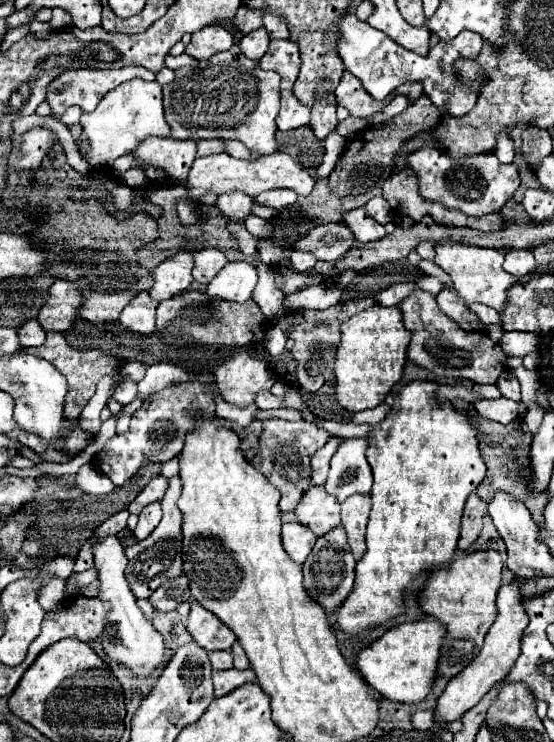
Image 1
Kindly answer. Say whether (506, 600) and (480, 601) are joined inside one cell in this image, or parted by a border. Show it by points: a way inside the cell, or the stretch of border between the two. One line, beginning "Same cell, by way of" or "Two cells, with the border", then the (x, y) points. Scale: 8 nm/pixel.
Two cells, with the border (476, 652), (480, 651), (483, 647), (485, 636), (496, 620), (498, 614), (496, 599), (502, 586)

